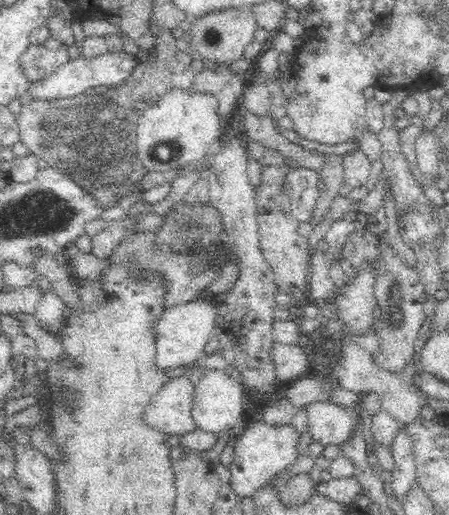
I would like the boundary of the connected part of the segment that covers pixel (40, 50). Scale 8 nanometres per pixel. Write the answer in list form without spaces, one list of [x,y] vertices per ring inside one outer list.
[[[50,34],[44,43],[29,43],[28,48],[18,57],[17,69],[29,84],[38,83],[38,81],[48,79],[56,69],[66,65],[70,60],[68,45],[60,37]]]

